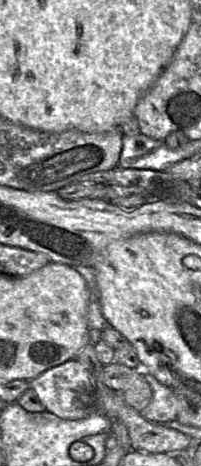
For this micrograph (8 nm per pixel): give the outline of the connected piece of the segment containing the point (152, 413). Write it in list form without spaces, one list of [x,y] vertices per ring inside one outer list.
[[[145,373],[145,378],[151,386],[153,396],[150,404],[140,412],[143,417],[154,423],[177,420],[178,399],[175,392],[149,373]]]

